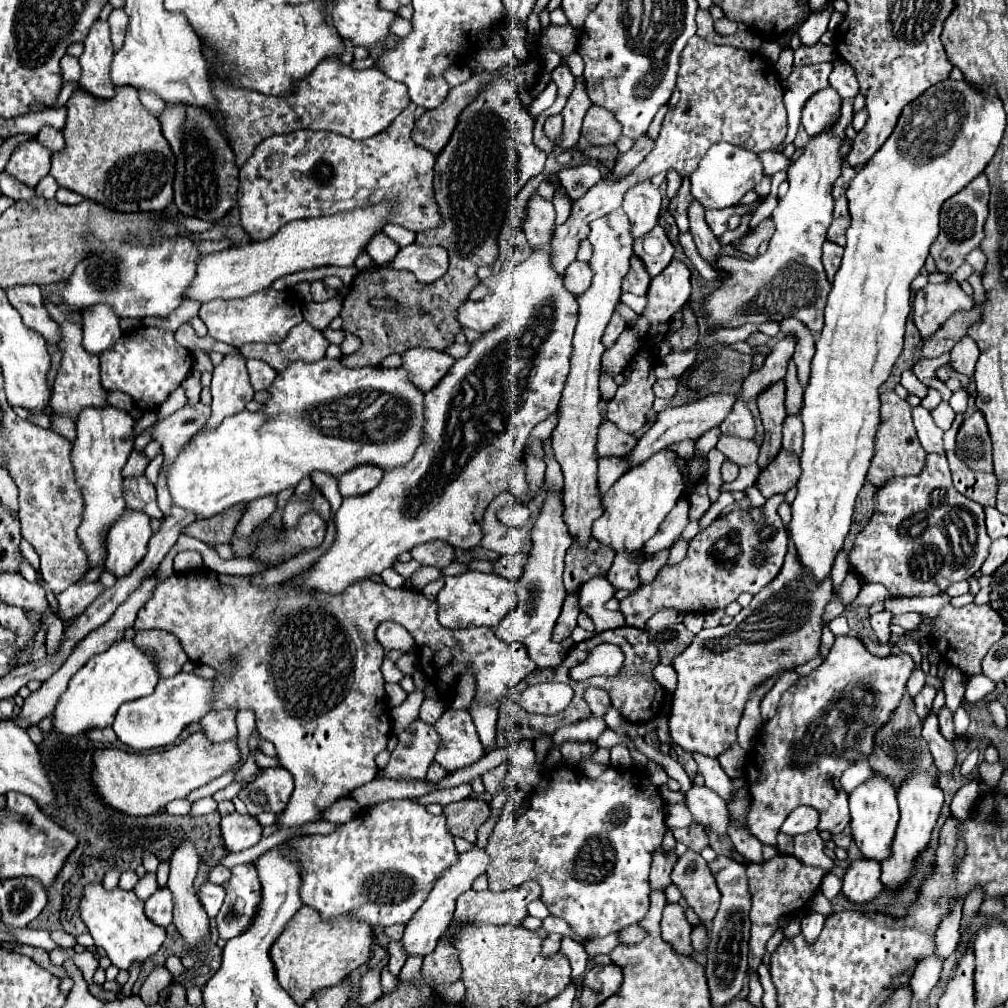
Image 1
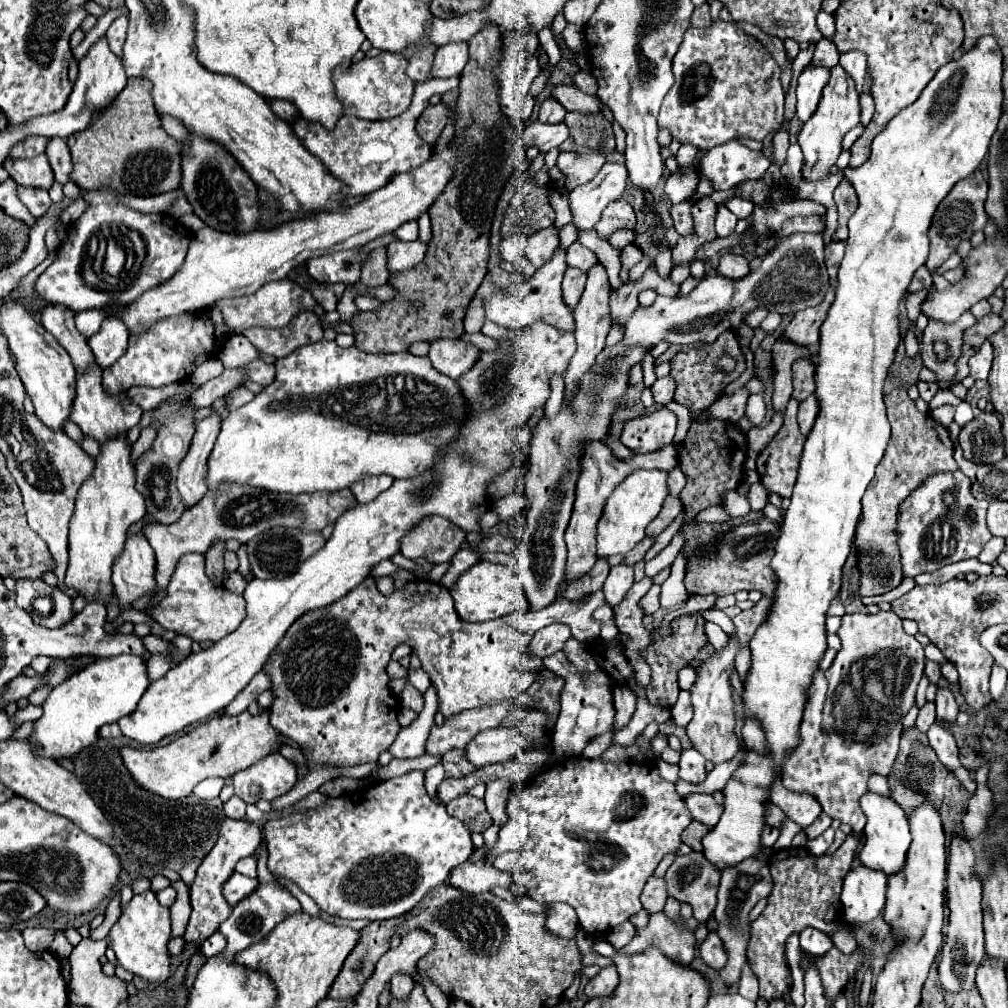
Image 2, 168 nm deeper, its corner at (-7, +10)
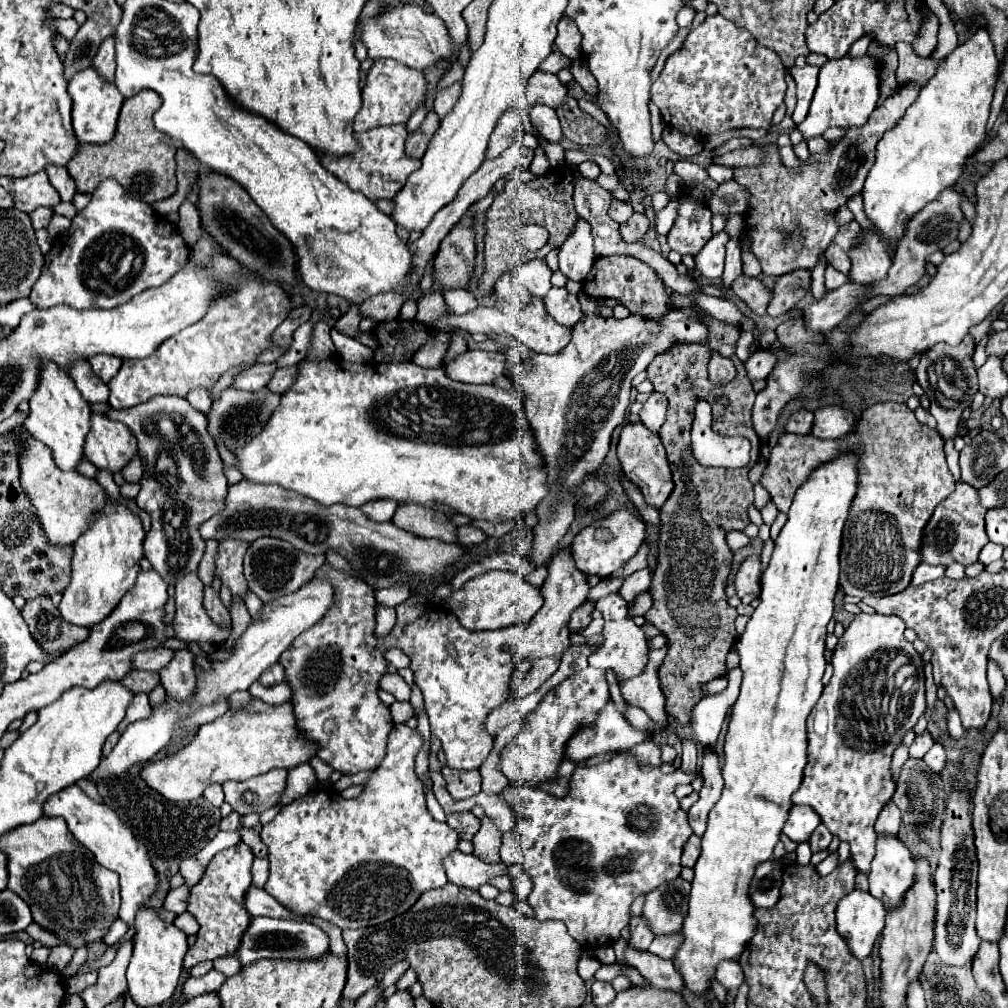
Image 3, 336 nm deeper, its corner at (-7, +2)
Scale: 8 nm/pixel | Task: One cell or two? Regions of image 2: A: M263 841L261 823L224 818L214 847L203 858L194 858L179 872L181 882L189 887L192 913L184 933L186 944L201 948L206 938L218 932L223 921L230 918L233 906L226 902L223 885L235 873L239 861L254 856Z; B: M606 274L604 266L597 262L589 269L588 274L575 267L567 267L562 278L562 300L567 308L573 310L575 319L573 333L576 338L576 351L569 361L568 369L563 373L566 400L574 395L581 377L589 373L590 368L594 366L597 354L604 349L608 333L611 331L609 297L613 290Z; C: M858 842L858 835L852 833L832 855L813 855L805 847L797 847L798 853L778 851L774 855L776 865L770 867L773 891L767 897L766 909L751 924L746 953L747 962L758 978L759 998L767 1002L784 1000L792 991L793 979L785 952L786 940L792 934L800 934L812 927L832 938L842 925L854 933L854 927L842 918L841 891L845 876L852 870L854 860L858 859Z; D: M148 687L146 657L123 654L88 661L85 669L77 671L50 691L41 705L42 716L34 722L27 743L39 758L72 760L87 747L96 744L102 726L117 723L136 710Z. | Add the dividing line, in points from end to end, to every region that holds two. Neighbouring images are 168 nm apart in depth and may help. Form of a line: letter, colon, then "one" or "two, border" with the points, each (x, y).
A: two, border (203, 858), (195, 873), (189, 888)
B: two, border (587, 274), (581, 296), (573, 309)
C: one
D: one

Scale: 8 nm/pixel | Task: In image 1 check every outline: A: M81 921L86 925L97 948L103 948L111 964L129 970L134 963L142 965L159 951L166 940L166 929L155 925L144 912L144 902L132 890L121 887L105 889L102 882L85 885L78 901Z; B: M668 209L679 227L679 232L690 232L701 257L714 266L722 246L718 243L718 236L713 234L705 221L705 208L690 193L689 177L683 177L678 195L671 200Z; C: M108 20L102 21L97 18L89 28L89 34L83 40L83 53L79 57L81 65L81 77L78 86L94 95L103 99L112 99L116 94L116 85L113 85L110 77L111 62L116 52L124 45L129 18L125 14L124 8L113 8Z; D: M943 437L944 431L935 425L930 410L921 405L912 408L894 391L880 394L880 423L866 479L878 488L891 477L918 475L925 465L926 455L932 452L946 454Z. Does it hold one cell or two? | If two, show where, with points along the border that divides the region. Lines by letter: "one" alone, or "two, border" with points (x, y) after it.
A: one
B: two, border (693, 199), (686, 209), (690, 231)
C: two, border (108, 20), (111, 47), (114, 51)
D: two, border (912, 408), (910, 413), (917, 431), (918, 441), (928, 453)

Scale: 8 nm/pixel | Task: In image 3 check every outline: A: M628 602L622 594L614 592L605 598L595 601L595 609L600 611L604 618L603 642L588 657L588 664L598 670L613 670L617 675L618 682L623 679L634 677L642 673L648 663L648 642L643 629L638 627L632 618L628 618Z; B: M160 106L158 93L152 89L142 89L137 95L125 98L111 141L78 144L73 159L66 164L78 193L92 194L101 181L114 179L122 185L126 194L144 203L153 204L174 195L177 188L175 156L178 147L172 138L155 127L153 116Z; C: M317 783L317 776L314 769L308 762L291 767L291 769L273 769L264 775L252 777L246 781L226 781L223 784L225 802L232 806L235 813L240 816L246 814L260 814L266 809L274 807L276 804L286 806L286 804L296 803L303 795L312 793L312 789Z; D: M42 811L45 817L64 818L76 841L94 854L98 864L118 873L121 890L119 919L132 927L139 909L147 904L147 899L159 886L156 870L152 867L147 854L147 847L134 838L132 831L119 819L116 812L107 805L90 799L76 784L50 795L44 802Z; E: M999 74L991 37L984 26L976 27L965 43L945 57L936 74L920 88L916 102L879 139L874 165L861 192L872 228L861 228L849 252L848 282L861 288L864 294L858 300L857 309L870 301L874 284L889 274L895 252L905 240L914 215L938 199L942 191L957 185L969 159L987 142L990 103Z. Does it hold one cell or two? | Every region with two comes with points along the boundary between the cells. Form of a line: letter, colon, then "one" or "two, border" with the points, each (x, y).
A: one
B: one
C: two, border (287, 770), (286, 785), (278, 801), (279, 803)
D: one
E: one

